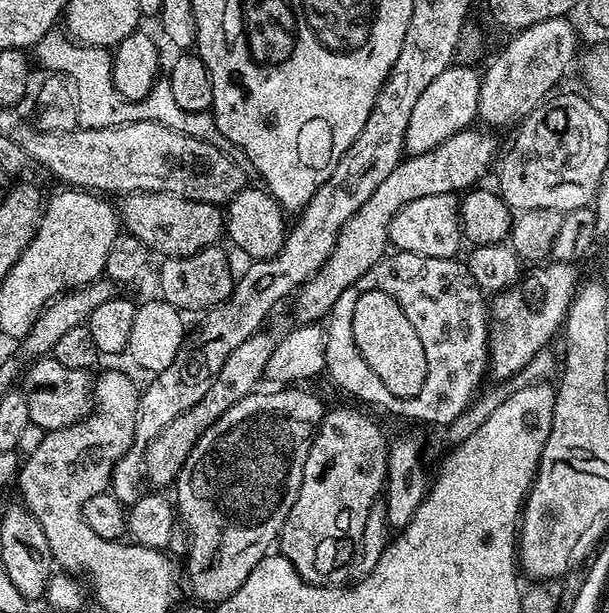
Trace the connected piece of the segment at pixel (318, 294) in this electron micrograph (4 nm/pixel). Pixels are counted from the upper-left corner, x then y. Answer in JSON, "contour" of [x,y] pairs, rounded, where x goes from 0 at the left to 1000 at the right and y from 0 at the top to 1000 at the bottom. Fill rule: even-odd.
{"contour":[[[798,209],[757,212],[749,215],[749,222],[736,222],[736,228],[729,228],[729,235],[722,235],[714,245],[662,256],[650,274],[637,281],[637,289],[617,305],[617,313],[611,313],[611,320],[568,361],[539,424],[499,465],[489,468],[481,488],[488,524],[516,529],[534,520],[562,478],[619,431],[637,408],[640,356],[650,352],[650,346],[657,346],[663,333],[690,320],[752,316],[783,305],[790,299],[785,295],[803,281],[811,256],[813,264],[819,256],[818,232],[803,217],[810,219]]]}

